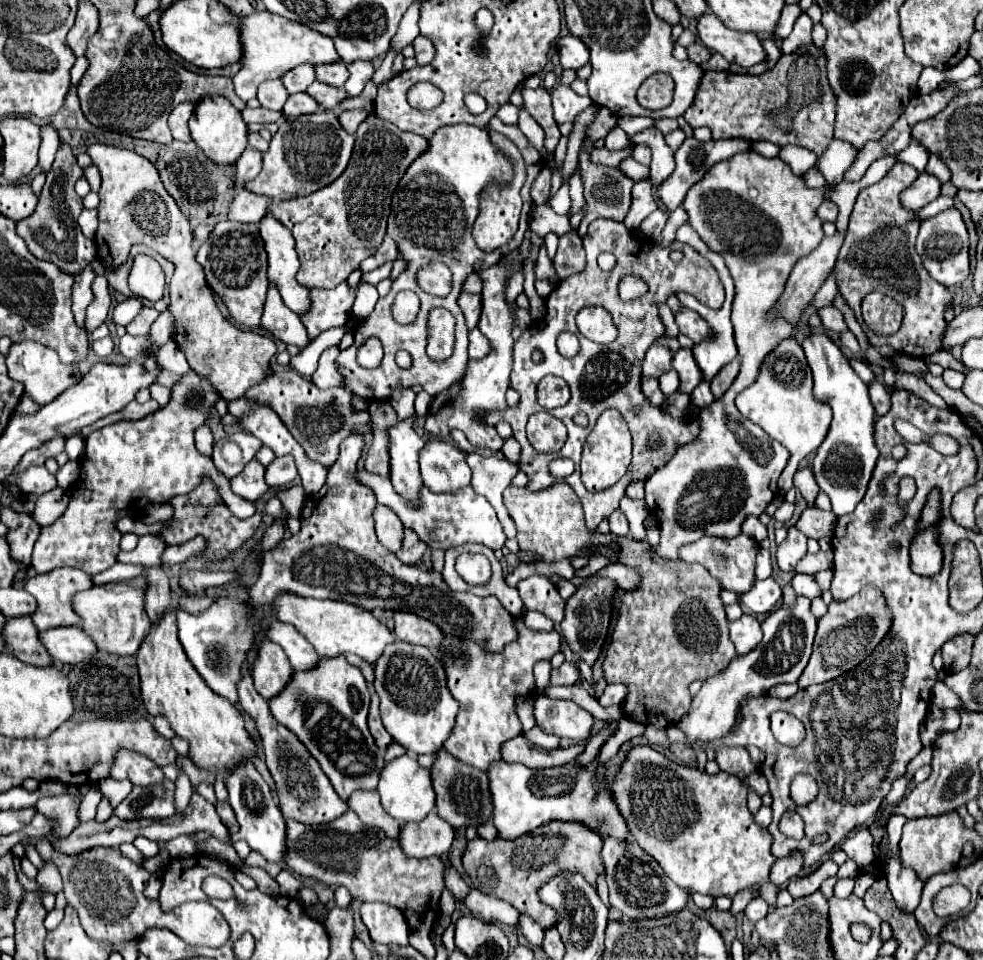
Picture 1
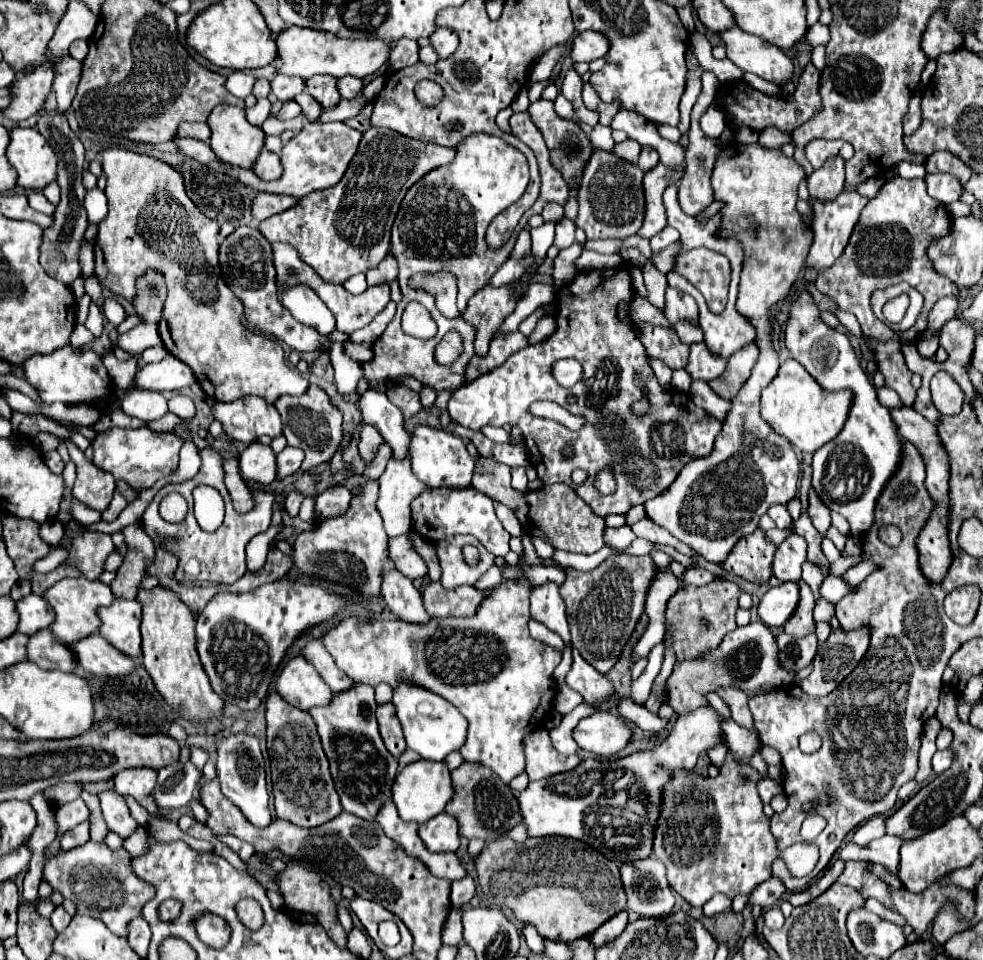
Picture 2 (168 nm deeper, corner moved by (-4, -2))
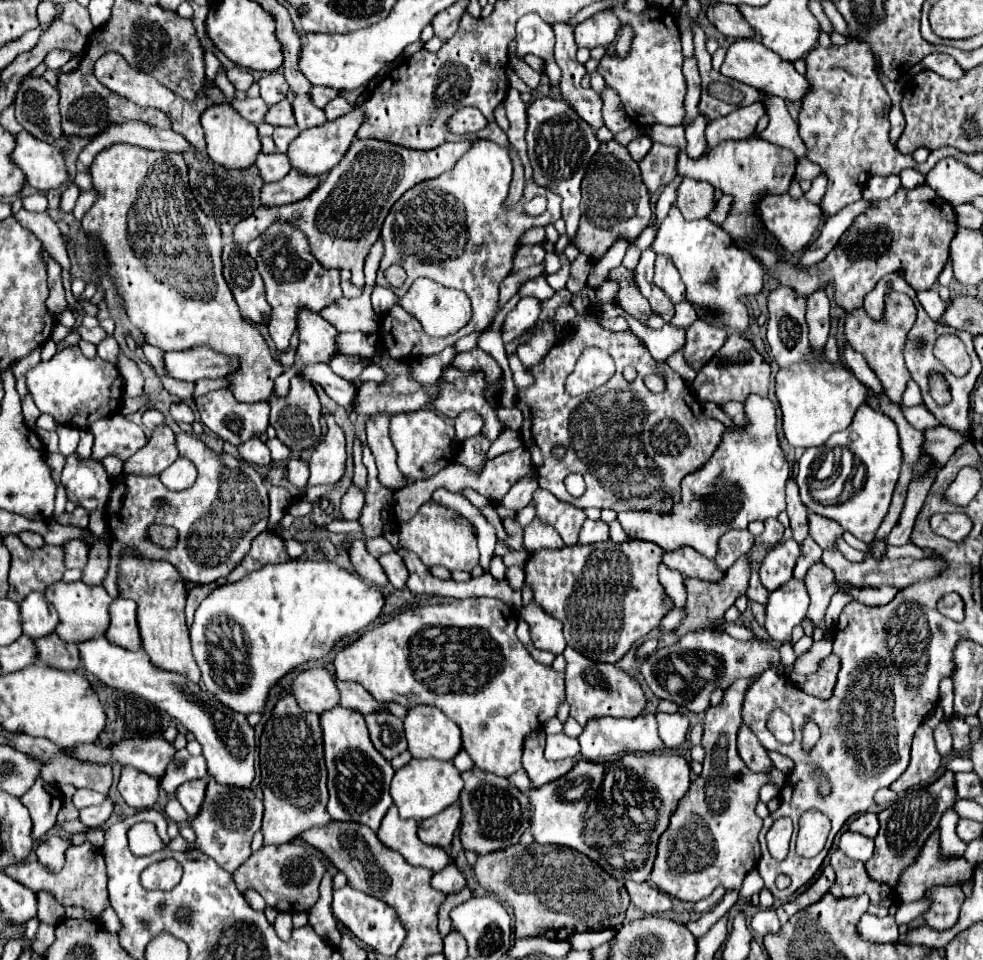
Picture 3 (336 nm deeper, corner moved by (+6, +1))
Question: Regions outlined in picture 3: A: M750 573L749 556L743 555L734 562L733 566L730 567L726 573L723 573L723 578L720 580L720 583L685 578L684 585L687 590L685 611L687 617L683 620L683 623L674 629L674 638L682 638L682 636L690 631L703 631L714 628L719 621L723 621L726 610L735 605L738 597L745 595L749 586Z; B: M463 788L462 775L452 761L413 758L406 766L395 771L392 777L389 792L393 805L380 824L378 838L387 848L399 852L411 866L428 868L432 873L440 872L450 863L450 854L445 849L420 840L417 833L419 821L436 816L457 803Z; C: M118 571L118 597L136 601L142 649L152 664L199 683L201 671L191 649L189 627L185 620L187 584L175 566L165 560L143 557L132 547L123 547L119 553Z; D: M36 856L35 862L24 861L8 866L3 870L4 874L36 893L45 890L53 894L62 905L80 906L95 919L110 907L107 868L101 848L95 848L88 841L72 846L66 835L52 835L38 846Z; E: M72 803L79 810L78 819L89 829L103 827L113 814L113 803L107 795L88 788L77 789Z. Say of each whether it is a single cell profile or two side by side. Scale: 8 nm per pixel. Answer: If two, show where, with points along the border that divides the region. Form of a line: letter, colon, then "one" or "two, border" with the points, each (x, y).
A: one
B: two, border (393, 805), (403, 818), (412, 818), (418, 821)
C: one
D: two, border (71, 845), (65, 850), (64, 863), (56, 872), (49, 871), (37, 860)
E: two, border (108, 798), (100, 803), (83, 807), (79, 811)

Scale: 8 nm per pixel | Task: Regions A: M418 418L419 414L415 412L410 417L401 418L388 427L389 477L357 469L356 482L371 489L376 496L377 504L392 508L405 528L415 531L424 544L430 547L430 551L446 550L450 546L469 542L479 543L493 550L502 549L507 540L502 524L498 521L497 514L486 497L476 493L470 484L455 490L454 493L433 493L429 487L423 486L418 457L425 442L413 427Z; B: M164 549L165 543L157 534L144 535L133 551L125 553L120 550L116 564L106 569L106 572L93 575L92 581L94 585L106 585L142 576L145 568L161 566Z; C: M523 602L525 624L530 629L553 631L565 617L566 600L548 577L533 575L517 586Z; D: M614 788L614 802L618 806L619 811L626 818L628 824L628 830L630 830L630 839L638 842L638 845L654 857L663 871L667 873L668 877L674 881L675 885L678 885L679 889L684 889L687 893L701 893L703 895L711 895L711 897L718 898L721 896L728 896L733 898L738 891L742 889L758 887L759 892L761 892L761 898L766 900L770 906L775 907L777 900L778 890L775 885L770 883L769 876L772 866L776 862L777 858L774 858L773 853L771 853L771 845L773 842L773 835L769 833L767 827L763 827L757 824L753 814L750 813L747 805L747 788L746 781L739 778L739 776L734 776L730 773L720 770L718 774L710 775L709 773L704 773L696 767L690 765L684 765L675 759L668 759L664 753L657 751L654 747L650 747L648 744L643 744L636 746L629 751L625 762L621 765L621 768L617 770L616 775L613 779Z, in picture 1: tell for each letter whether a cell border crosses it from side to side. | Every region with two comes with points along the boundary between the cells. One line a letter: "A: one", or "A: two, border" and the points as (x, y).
A: two, border (389, 477), (391, 486), (406, 499), (414, 503), (418, 502), (418, 490), (422, 485)
B: two, border (117, 562), (139, 564), (145, 567)
C: two, border (524, 611), (527, 609), (539, 611), (545, 614), (556, 626)
D: one

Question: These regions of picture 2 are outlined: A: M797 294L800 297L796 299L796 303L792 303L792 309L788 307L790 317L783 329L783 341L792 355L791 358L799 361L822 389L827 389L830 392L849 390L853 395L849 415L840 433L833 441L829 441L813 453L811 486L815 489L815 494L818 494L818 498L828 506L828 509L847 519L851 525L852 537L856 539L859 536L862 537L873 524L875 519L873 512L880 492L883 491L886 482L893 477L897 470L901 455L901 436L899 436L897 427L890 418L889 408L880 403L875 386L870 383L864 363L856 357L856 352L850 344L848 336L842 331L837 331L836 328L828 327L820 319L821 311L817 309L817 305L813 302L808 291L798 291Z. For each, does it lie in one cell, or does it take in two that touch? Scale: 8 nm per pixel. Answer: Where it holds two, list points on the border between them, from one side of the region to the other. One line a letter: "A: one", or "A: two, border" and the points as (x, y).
A: one

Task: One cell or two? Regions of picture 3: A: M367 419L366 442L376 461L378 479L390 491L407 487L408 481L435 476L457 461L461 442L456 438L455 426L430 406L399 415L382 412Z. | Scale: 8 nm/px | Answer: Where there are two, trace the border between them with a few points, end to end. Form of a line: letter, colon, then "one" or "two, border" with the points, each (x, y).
A: two, border (391, 415), (389, 417), (388, 433), (391, 444), (396, 452), (396, 465), (409, 480)

